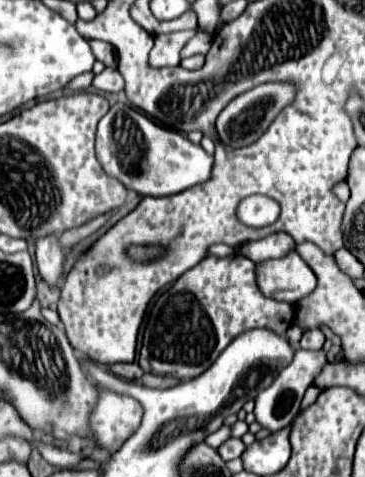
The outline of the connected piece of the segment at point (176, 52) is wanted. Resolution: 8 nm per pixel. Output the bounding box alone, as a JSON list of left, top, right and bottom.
[150,31,196,67]

